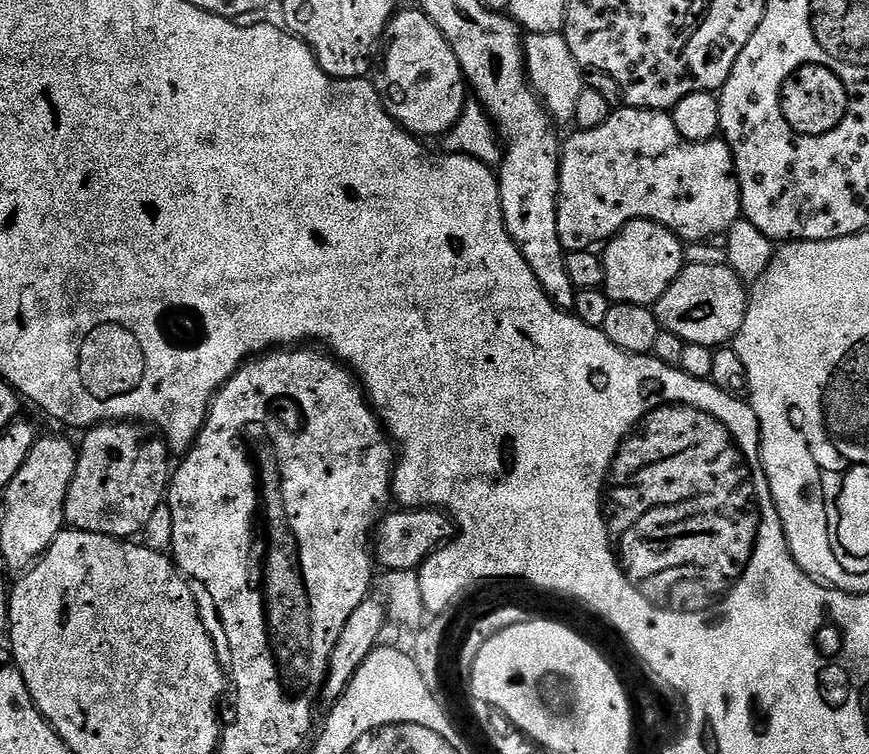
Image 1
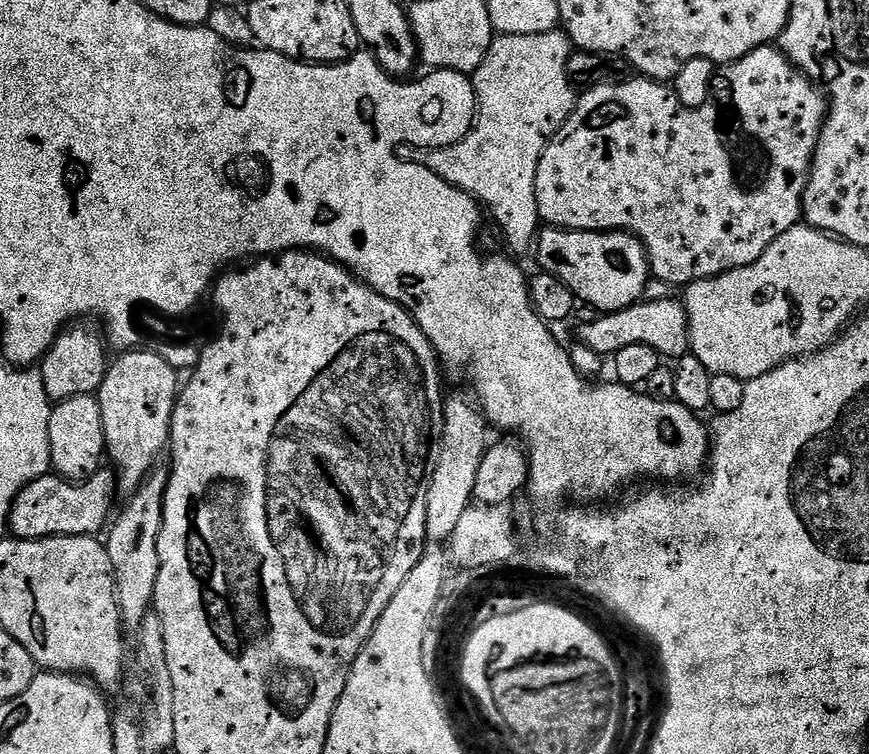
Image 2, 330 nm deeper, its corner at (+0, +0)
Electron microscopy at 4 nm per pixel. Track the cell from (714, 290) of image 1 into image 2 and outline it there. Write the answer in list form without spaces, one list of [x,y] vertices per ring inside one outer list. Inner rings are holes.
[[[679,299],[676,300],[648,300],[638,304],[631,304],[629,308],[623,308],[617,312],[603,313],[594,322],[586,322],[579,325],[578,336],[579,343],[590,346],[590,350],[594,350],[605,358],[611,357],[618,350],[622,350],[625,346],[638,346],[645,344],[654,349],[661,358],[679,358],[681,356],[689,355],[690,349],[688,347],[688,315],[684,309],[683,303]]]

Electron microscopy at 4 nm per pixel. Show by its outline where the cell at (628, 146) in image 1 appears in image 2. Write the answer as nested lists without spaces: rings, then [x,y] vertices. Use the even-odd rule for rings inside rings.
[[[765,46],[746,54],[732,64],[725,64],[717,71],[712,81],[712,96],[701,108],[687,108],[677,98],[667,83],[647,78],[629,78],[618,84],[600,84],[589,88],[577,99],[576,109],[570,118],[546,146],[538,162],[536,179],[536,201],[538,214],[545,225],[567,228],[570,232],[630,232],[644,244],[648,255],[648,266],[653,277],[664,284],[687,286],[734,270],[738,266],[750,266],[786,230],[801,223],[804,210],[804,191],[808,176],[812,173],[812,156],[824,125],[826,96],[799,68],[791,64],[776,46]]]

